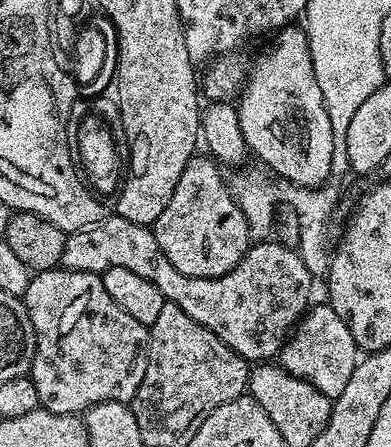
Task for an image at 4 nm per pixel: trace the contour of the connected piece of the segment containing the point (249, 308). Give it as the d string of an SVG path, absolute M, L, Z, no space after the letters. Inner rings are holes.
M117 213L84 230L70 231L59 266L100 276L109 268L129 268L129 272L145 276L149 284L157 284L164 302L177 304L185 316L209 328L217 340L251 364L274 359L279 354L312 301L313 275L299 250L290 250L274 240L259 240L247 247L237 268L225 276L190 278L169 264L169 256L161 252L152 227L133 224Z

